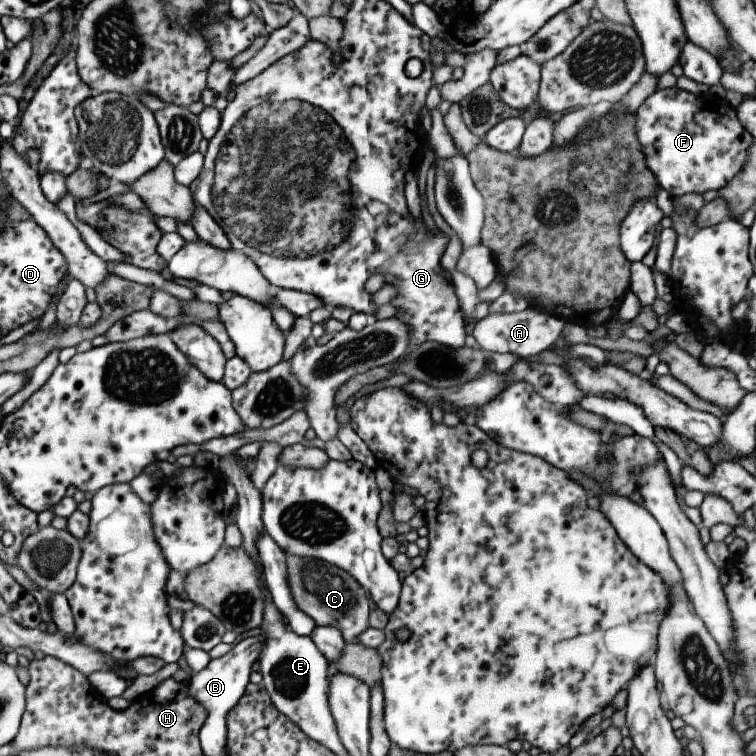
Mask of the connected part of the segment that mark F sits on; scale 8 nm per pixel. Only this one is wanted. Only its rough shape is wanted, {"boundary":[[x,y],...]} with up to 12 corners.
{"boundary":[[674,86],[634,115],[671,198],[719,190],[752,136],[724,101]]}

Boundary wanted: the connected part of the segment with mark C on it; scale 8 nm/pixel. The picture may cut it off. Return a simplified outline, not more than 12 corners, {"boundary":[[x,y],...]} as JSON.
{"boundary":[[285,553],[297,610],[337,628],[344,643],[368,627],[365,590],[323,560]]}

